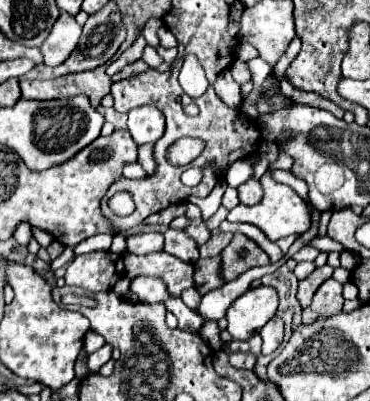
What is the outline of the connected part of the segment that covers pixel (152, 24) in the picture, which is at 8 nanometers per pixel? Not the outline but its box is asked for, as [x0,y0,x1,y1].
[143,17,163,47]

